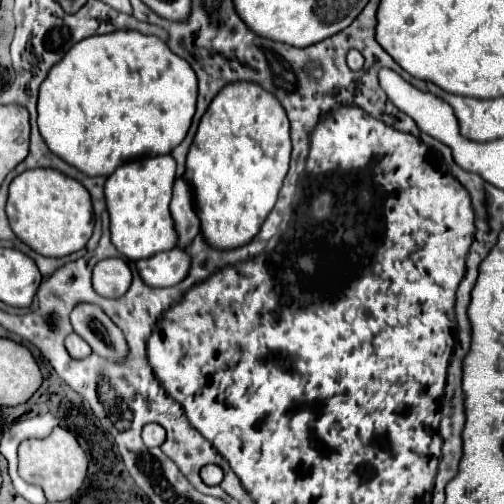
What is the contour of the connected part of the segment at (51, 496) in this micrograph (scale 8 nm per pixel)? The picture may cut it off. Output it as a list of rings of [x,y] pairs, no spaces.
[[[56,427],[48,437],[44,439],[26,439],[18,447],[18,473],[24,481],[40,485],[46,493],[48,501],[66,501],[72,497],[84,483],[86,471],[88,471],[88,457],[76,437],[68,433],[62,427]]]

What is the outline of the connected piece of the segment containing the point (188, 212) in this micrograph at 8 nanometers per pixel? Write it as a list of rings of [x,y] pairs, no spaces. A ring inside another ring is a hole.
[[[184,177],[174,181],[174,197],[170,203],[170,213],[178,231],[178,247],[188,247],[190,241],[200,233],[200,221],[194,207],[194,195]]]

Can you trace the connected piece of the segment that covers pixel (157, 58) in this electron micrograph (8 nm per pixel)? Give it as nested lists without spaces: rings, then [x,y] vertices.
[[[116,31],[106,35],[94,35],[76,43],[58,61],[44,83],[38,97],[38,129],[50,151],[54,151],[66,163],[78,167],[82,173],[94,177],[108,177],[114,169],[130,159],[142,155],[166,155],[188,133],[198,97],[198,81],[194,69],[182,57],[170,51],[170,47],[154,37],[138,31]]]

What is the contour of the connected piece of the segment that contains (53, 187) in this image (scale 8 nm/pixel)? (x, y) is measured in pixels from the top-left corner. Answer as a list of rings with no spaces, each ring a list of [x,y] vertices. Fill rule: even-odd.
[[[30,169],[10,183],[6,213],[12,231],[44,257],[64,257],[86,247],[92,237],[92,199],[80,181],[56,169]]]

